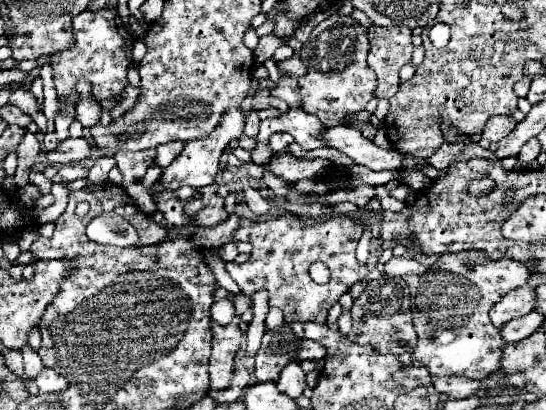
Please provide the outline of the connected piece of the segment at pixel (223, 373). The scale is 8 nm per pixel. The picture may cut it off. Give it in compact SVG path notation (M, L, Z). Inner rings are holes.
M235 315L231 323L219 325L211 323L211 333L213 333L213 351L209 359L209 377L211 377L211 391L223 391L229 387L233 379L233 363L237 349L243 341L243 333L239 329L241 317Z

